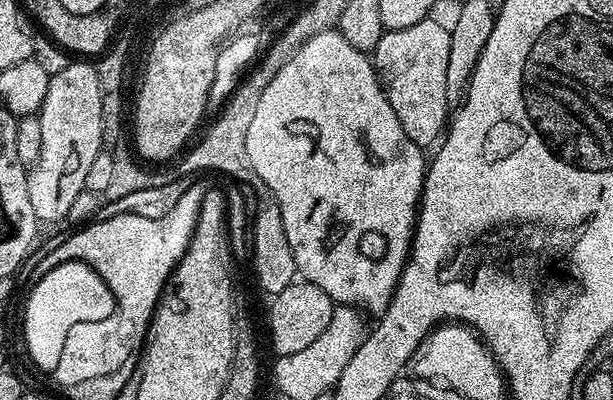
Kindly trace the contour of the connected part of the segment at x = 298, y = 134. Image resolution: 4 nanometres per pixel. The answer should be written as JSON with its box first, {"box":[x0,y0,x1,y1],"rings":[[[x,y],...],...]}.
{"box":[246,30,427,313],"rings":[[[339,30],[320,32],[312,36],[294,54],[291,62],[271,79],[270,85],[259,98],[255,118],[247,129],[246,158],[249,160],[248,167],[267,184],[283,214],[283,230],[287,230],[287,242],[291,242],[291,254],[295,258],[298,273],[308,283],[319,286],[323,294],[332,298],[334,305],[348,306],[366,313],[385,312],[401,277],[403,266],[409,261],[409,248],[413,245],[413,229],[417,226],[417,210],[425,185],[427,156],[418,144],[411,142],[411,138],[403,134],[403,126],[399,126],[399,118],[395,118],[395,110],[391,110],[391,102],[387,102],[381,81],[377,79],[377,71],[373,69],[372,59],[351,46],[351,42],[347,42],[347,38],[343,38]]]}

